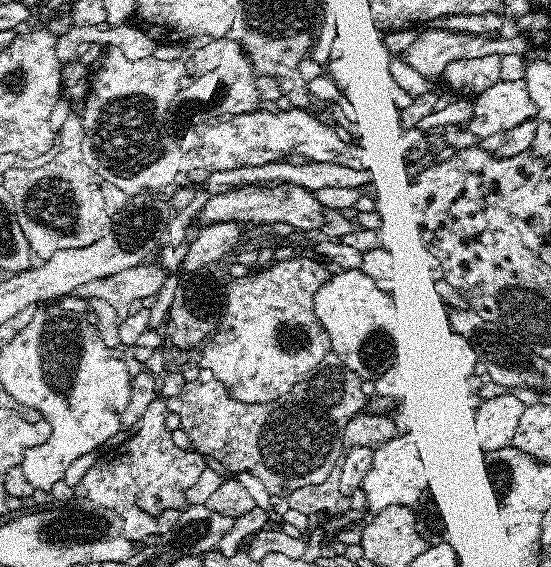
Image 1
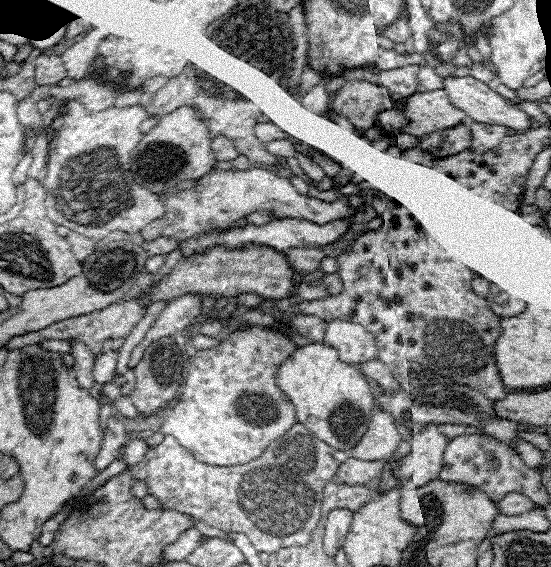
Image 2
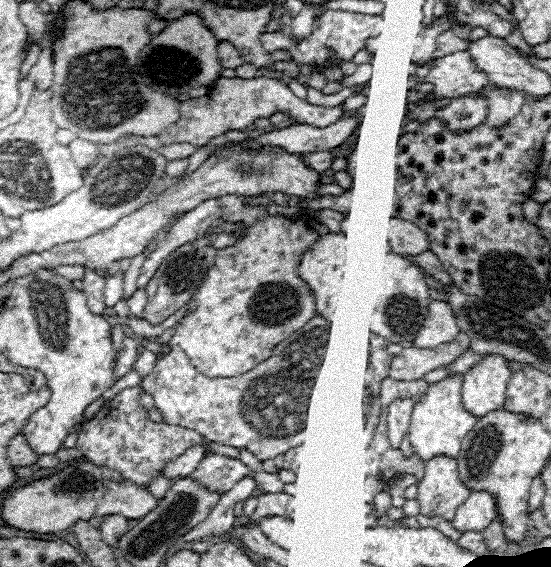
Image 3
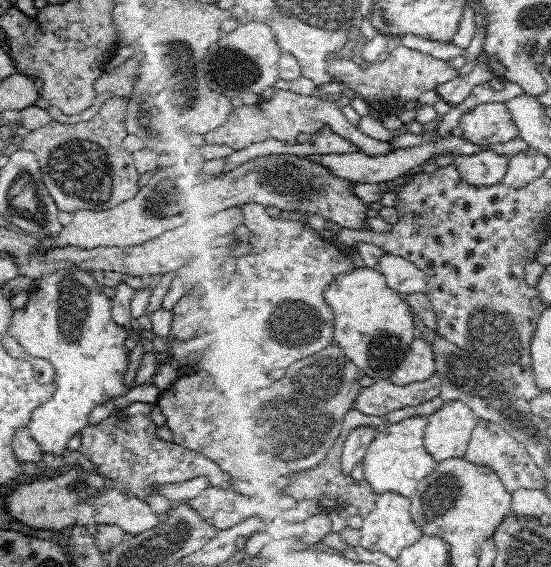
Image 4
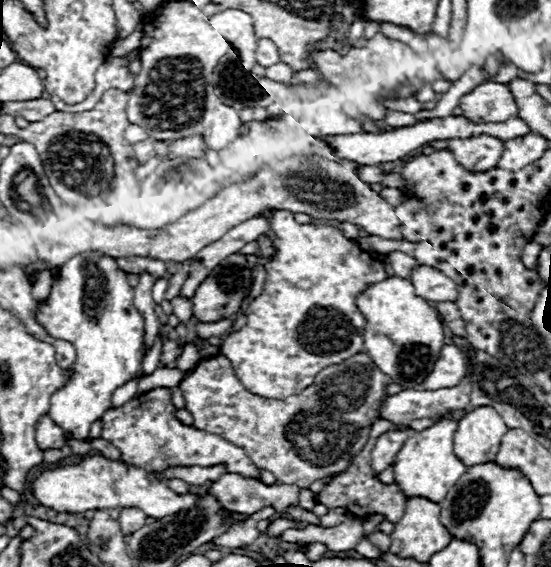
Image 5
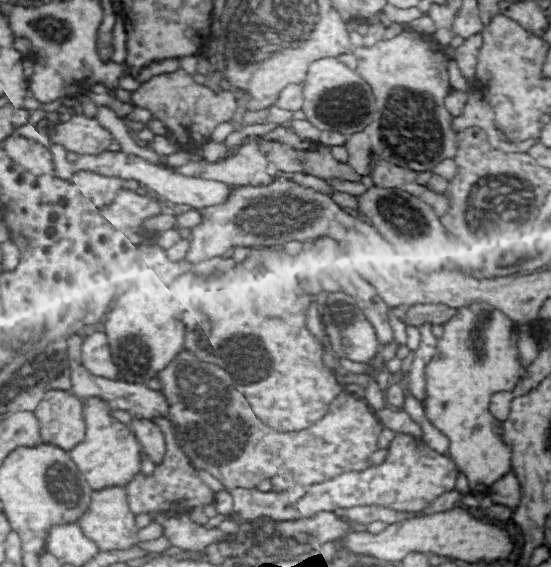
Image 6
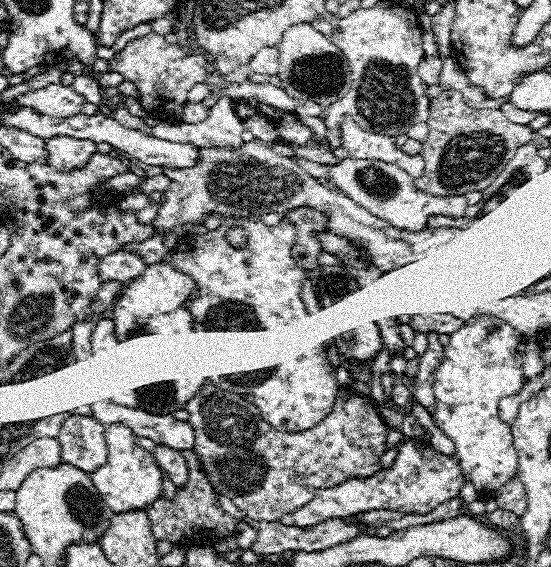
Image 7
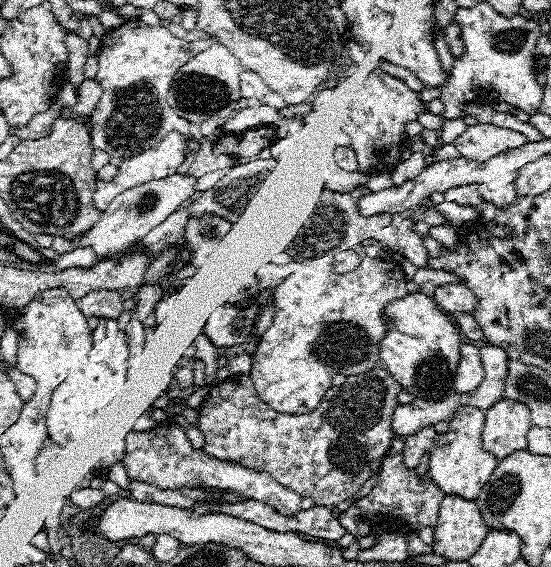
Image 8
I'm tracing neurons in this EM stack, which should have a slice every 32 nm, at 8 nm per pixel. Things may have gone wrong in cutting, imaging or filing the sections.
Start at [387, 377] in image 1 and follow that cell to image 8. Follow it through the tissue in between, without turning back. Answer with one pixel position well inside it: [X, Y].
[469, 376]

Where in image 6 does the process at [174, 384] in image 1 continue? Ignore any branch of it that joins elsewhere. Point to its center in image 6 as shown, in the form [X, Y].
[373, 397]

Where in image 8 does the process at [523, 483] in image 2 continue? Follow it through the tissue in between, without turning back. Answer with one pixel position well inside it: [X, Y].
[542, 440]

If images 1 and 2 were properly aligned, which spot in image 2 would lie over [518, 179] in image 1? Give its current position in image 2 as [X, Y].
[473, 167]

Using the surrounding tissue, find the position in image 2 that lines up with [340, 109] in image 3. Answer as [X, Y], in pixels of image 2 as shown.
[339, 205]

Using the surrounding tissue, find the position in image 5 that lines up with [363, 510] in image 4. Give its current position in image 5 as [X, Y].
[392, 517]

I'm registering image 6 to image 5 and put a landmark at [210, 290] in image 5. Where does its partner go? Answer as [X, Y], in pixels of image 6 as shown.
[361, 330]

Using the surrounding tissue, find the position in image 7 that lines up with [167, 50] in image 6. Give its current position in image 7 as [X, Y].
[141, 14]

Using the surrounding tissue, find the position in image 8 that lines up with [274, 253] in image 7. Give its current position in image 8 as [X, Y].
[308, 272]

